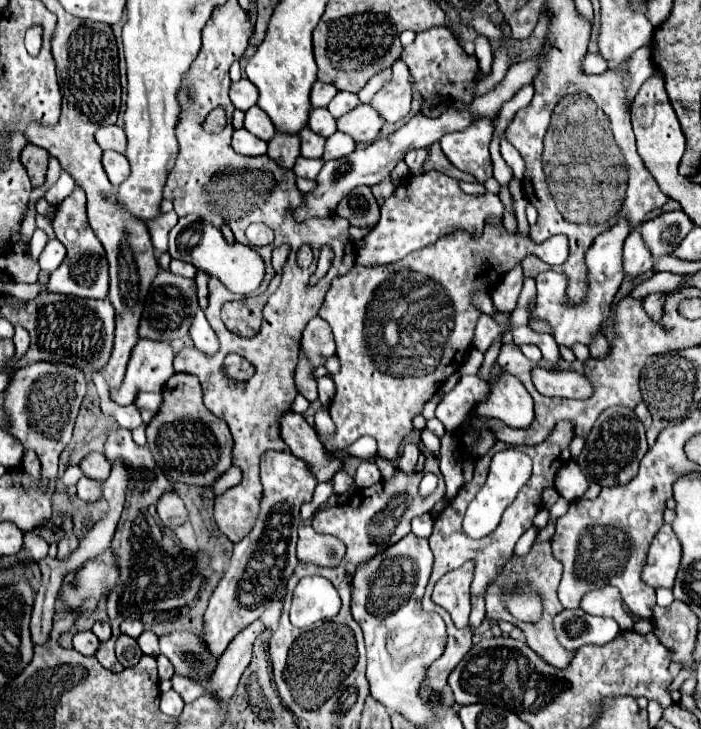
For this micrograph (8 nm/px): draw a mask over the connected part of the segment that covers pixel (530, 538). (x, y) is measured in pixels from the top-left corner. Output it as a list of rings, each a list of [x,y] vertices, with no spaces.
[[[532,526],[529,528],[523,536],[518,540],[517,544],[515,545],[514,552],[518,556],[525,556],[531,549],[533,545],[533,541],[535,540],[536,536],[540,532],[540,528],[536,526]]]

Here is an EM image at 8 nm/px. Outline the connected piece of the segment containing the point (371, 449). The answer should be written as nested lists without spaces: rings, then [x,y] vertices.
[[[363,436],[357,442],[353,443],[349,448],[343,451],[333,453],[337,458],[343,458],[345,454],[351,454],[352,456],[359,457],[361,459],[373,459],[377,456],[377,443],[374,438],[370,436]]]

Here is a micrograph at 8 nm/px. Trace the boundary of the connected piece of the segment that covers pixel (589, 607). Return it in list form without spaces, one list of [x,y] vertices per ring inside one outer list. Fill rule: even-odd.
[[[605,586],[593,592],[587,592],[581,600],[581,608],[595,616],[609,616],[613,618],[621,630],[633,630],[633,618],[625,612],[621,594],[613,586]]]

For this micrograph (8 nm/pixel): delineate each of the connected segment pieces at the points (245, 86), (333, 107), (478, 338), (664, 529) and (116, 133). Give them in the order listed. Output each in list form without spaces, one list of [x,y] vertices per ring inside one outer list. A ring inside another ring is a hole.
[[[241,78],[239,82],[233,82],[231,84],[231,102],[237,110],[249,110],[253,104],[257,104],[257,88],[247,80],[247,78]]]
[[[337,92],[337,96],[331,100],[331,104],[327,106],[327,110],[331,112],[333,118],[341,118],[343,114],[347,114],[349,110],[353,110],[355,106],[359,106],[359,98],[357,94],[351,92]]]
[[[481,314],[479,320],[477,320],[477,328],[475,328],[475,338],[473,338],[473,348],[477,350],[487,350],[491,346],[491,342],[495,338],[499,338],[501,334],[501,326],[497,326],[497,322],[487,316],[487,314]]]
[[[663,524],[649,548],[647,566],[643,568],[643,580],[653,588],[659,586],[673,588],[679,564],[681,564],[681,542],[675,536],[671,524]]]
[[[103,126],[97,134],[97,144],[103,148],[103,150],[115,150],[115,152],[125,152],[127,148],[127,138],[125,138],[125,132],[123,128],[119,126]]]

